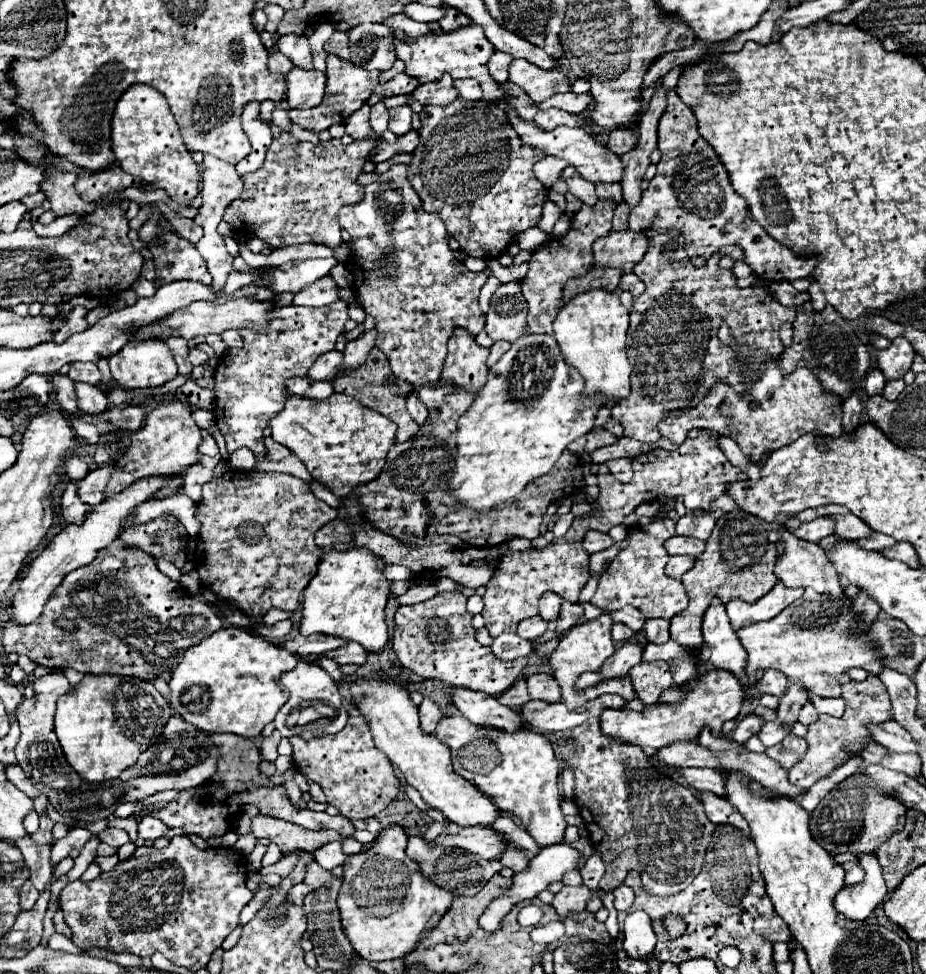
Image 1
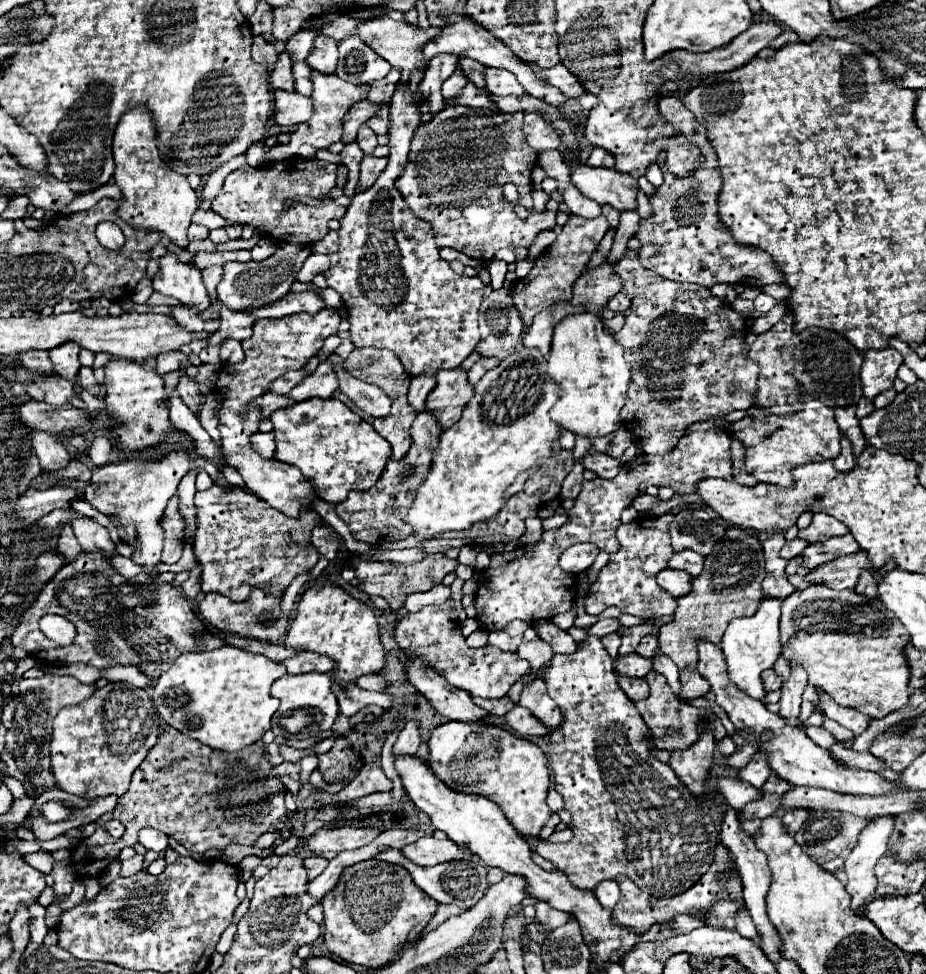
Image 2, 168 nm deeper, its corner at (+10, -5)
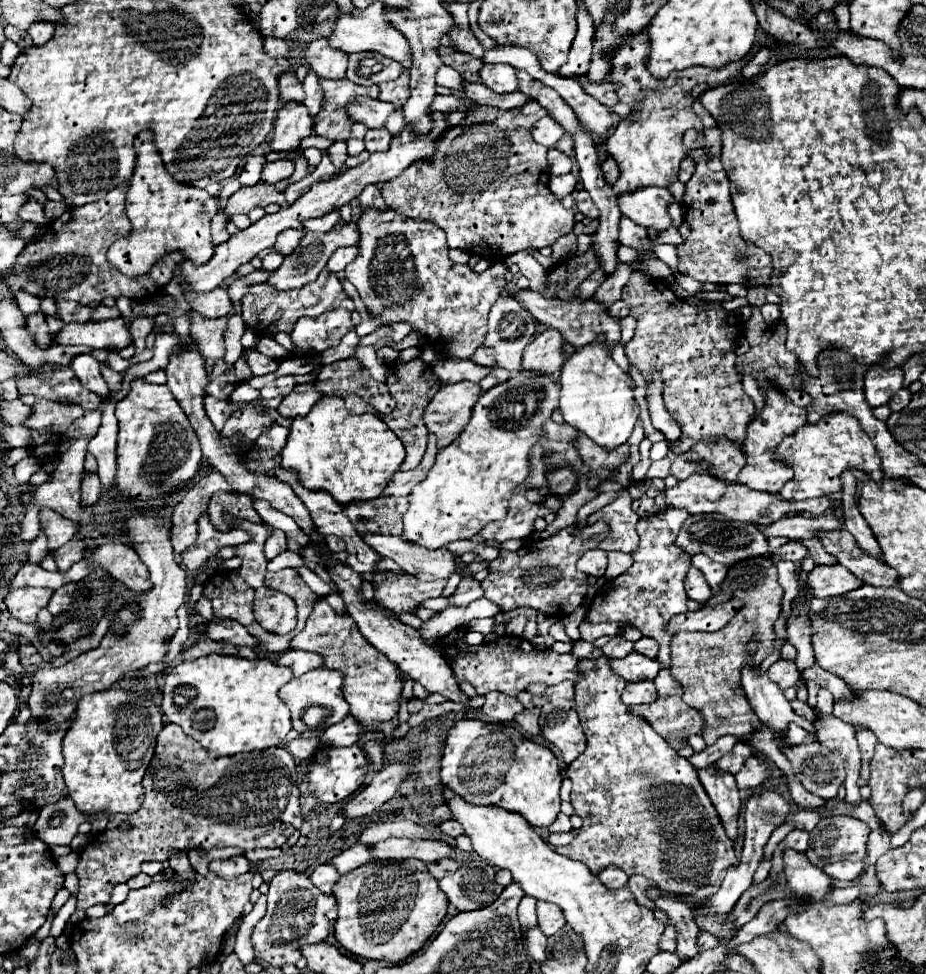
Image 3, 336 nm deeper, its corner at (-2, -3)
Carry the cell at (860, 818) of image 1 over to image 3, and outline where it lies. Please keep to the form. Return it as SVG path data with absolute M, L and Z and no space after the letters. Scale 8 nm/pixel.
M829 815L821 819L811 831L809 847L805 855L817 867L825 867L835 861L863 861L865 843L871 829L867 823L849 815Z

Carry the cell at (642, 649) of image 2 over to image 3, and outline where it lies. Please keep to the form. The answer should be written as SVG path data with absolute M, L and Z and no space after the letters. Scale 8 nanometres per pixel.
M641 637L639 641L635 641L635 651L645 655L645 657L653 657L655 659L657 651L659 651L659 645L651 637Z

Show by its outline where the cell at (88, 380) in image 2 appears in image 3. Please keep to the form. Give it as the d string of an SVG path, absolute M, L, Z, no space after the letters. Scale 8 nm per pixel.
M101 365L101 375L103 375L103 379L105 379L109 391L117 393L117 391L121 389L121 375L119 375L119 373L115 373L115 371L109 369L107 365Z

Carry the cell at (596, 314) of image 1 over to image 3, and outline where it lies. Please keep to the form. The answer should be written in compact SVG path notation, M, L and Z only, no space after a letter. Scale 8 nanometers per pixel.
M599 333L591 343L575 349L561 367L559 409L563 413L563 419L605 449L615 449L617 445L623 445L633 433L633 427L639 419L639 405L633 397L631 383L631 373L623 371L611 359L605 335Z

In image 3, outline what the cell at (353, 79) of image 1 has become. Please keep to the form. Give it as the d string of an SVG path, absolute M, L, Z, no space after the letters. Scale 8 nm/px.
M319 79L323 89L323 105L315 115L315 135L331 141L347 141L353 119L347 113L347 105L357 97L377 97L379 87L363 87L349 79Z

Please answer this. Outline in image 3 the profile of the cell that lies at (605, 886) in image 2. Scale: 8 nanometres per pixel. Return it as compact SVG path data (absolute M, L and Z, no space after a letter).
M607 867L607 869L603 869L603 873L599 873L599 879L609 889L621 889L627 885L629 877L623 871L619 871L619 867Z

